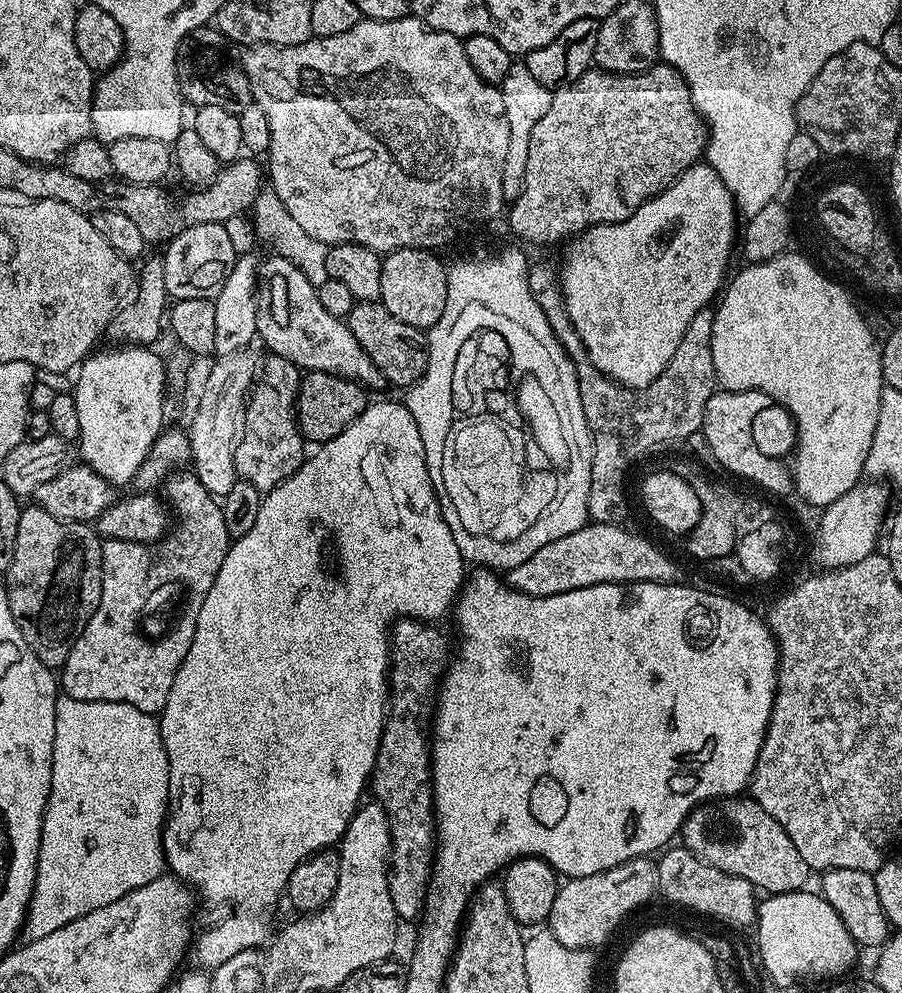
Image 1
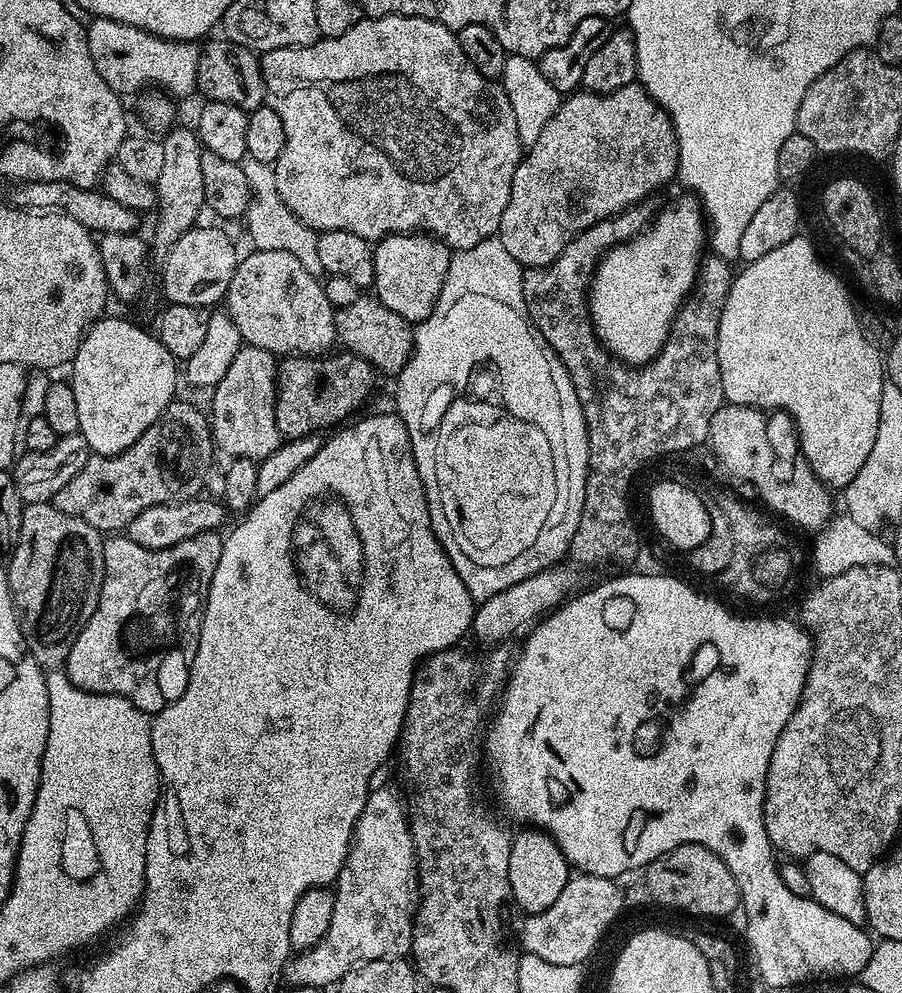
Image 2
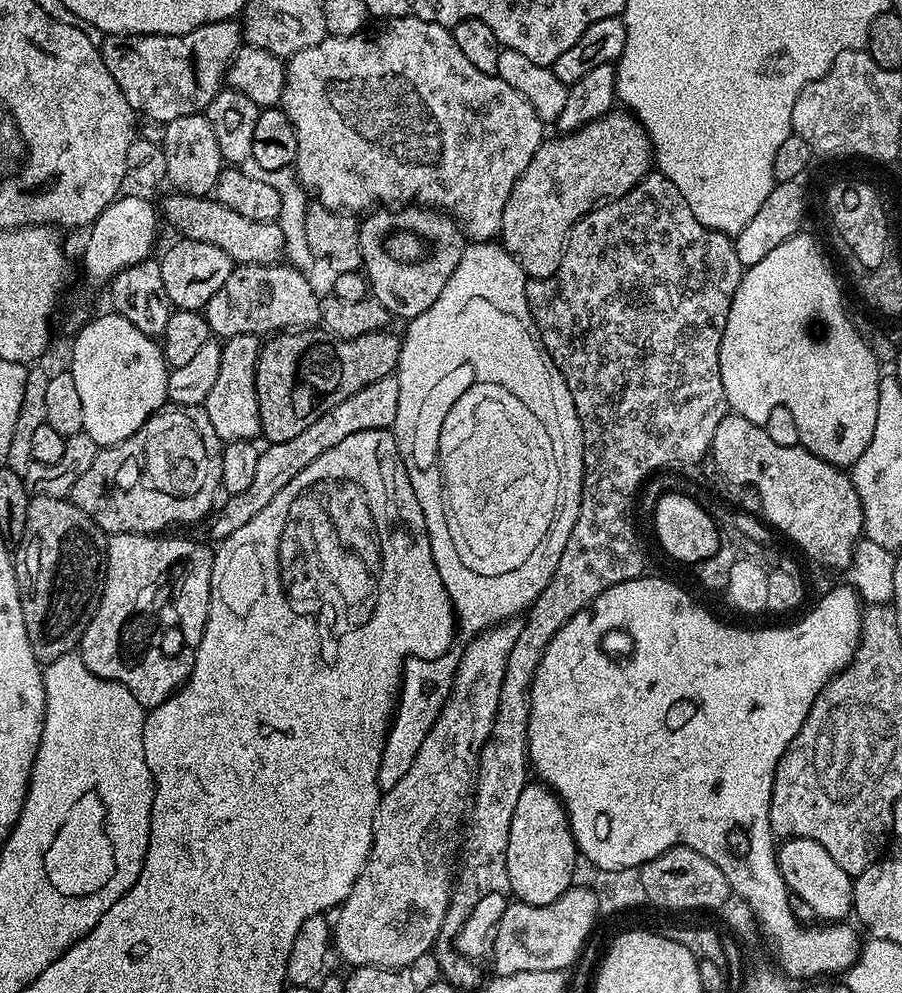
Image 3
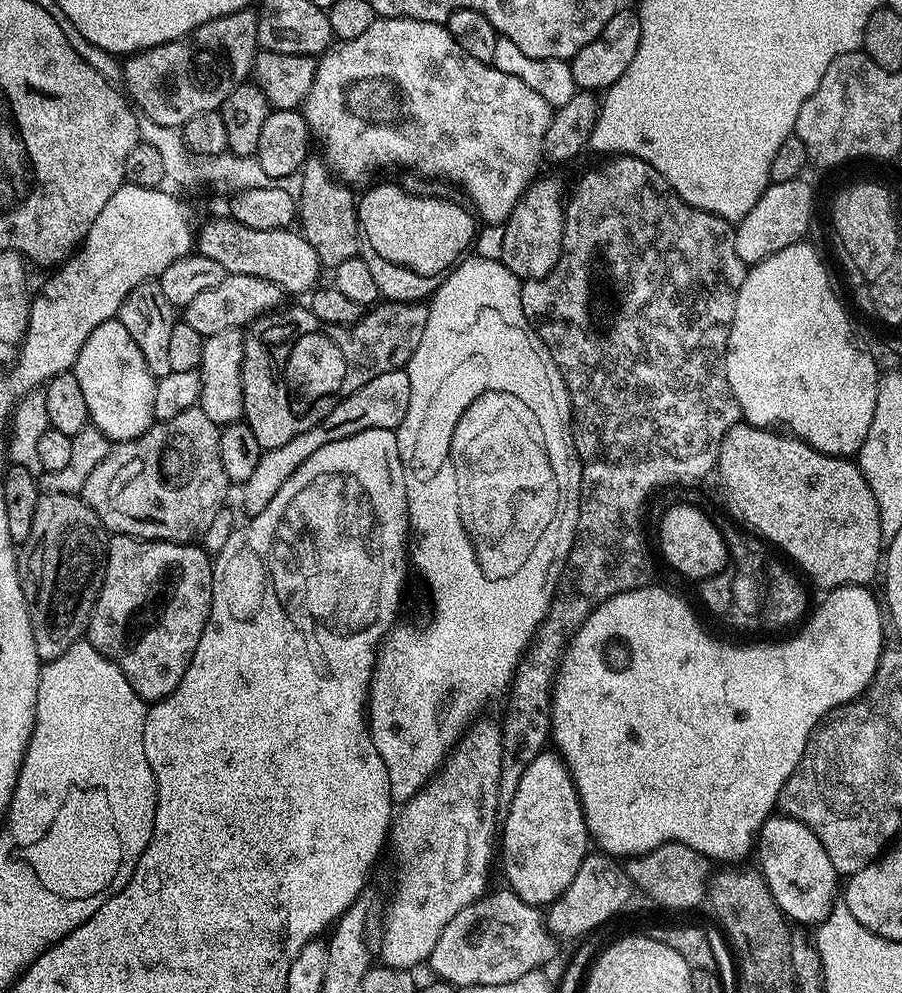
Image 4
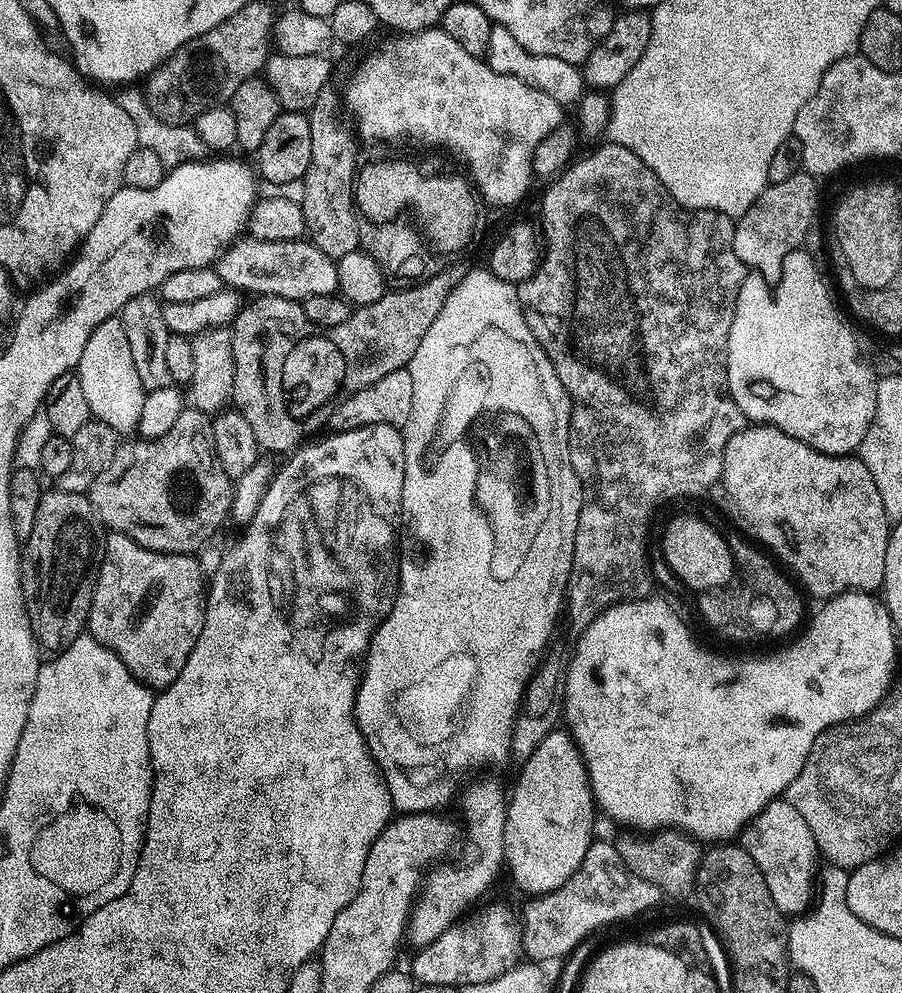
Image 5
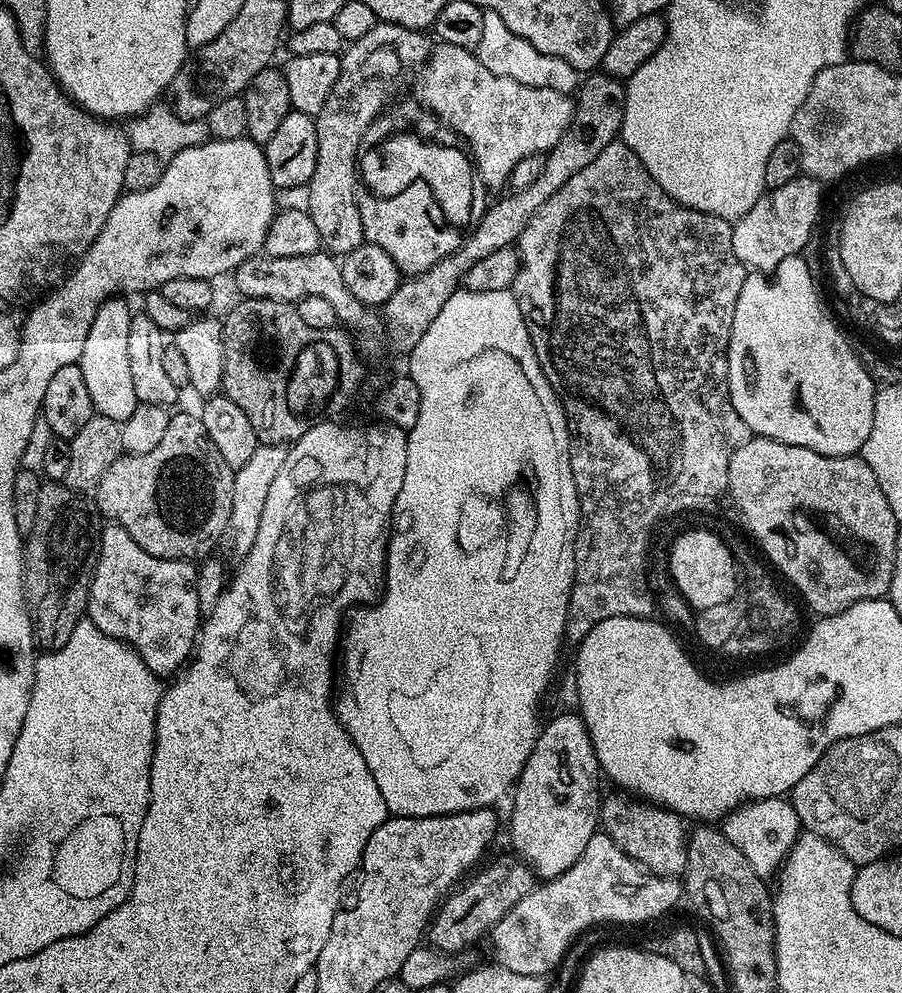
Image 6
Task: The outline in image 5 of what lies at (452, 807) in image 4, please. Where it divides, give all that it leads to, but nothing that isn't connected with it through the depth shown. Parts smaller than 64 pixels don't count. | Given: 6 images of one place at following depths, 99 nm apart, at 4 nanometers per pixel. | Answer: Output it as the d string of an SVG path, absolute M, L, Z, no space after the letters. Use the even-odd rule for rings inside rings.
M484 776L481 780L474 781L460 796L460 812L464 815L464 828L468 831L464 853L457 864L441 863L436 866L441 868L433 867L427 873L408 917L406 940L407 943L412 943L413 949L416 950L434 942L440 934L459 921L466 910L472 908L471 904L495 882L496 875L505 867L504 831L508 801L506 788L500 785L499 778Z

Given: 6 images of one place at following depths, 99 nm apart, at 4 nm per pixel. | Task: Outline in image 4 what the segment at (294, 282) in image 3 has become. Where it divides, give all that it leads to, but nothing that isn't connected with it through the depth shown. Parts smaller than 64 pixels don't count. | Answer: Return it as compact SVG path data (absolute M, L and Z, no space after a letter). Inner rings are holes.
M225 274L218 286L202 290L202 294L197 294L191 302L183 305L182 320L204 337L222 334L222 330L243 329L261 316L275 313L281 307L280 299L285 299L285 296L284 289L266 278L250 274Z

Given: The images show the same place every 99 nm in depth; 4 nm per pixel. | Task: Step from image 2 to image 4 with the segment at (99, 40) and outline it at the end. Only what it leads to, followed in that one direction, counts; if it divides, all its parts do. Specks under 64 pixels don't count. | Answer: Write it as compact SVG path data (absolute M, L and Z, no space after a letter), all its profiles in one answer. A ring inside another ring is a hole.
M243 8L234 14L214 18L181 39L131 53L125 59L128 61L124 64L125 85L123 84L131 103L141 113L144 111L143 115L147 119L174 129L179 129L196 115L204 115L220 109L231 92L249 79L260 42L256 18L257 13L252 8Z

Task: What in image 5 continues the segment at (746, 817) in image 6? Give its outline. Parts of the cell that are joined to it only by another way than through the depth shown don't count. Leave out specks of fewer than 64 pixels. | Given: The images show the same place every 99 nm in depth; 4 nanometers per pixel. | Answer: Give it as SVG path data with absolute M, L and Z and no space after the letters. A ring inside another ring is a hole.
M777 798L770 801L757 814L756 819L742 833L742 847L750 854L750 858L754 858L754 866L758 866L758 870L762 870L762 878L766 878L766 886L770 886L770 898L774 898L774 906L778 906L780 912L804 914L809 911L810 905L818 892L816 843L814 842L814 834L810 834L810 826L806 826L802 814L798 814L798 810L794 810L794 806L790 806L790 802L786 798Z

